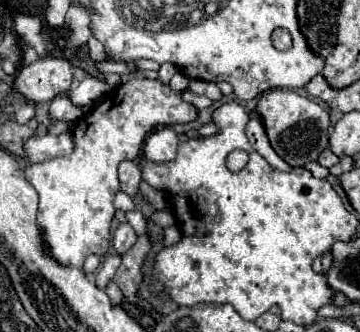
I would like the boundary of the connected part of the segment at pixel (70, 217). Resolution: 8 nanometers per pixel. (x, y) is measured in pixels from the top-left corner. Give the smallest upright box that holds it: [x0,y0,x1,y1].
[25,79,197,267]

